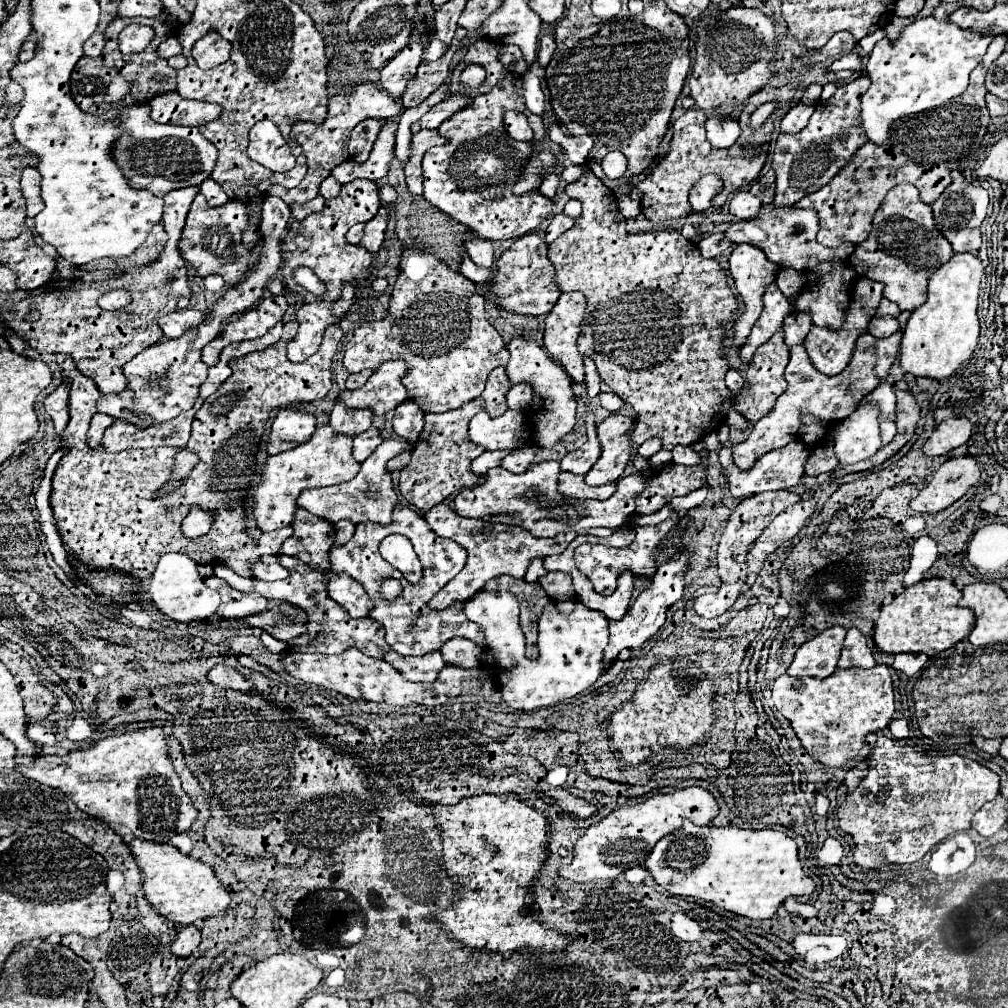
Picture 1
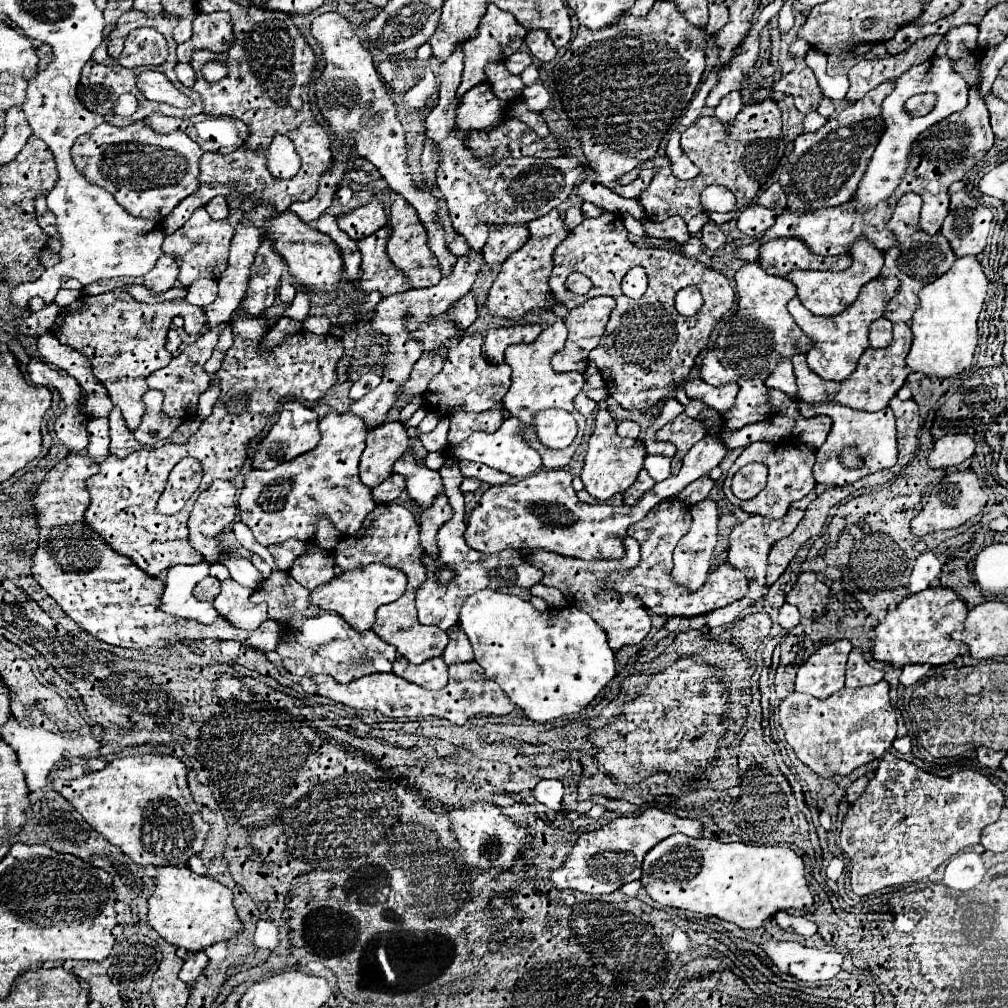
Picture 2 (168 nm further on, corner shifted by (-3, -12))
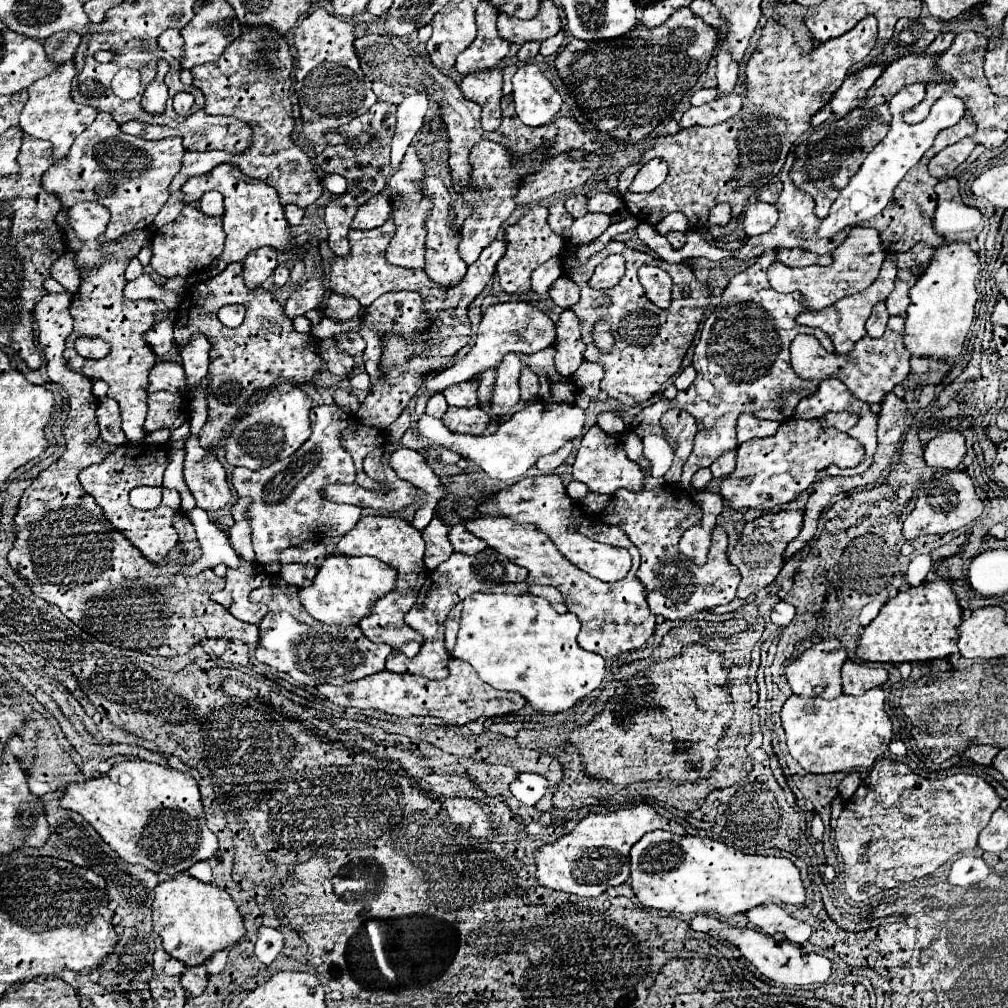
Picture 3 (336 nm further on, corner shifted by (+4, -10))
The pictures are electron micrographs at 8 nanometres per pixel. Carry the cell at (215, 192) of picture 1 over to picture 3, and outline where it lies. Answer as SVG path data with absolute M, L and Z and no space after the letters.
M207 192L201 196L201 212L205 216L223 216L223 196L219 192Z

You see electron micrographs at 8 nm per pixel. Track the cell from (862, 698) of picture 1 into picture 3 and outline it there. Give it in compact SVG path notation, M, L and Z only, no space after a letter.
M871 688L861 696L841 694L833 700L791 696L783 710L781 720L787 734L791 756L811 774L831 774L851 768L867 768L885 754L893 738L891 720L883 708L885 696L881 688Z

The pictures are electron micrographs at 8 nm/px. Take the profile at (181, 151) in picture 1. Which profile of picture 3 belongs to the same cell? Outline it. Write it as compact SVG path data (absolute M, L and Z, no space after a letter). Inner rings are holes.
M107 112L97 114L95 122L87 130L83 130L81 136L75 138L67 156L63 160L57 160L43 176L45 192L55 192L55 196L59 196L61 210L57 212L55 222L57 226L65 230L69 248L71 250L79 248L79 238L75 236L75 232L71 232L67 224L67 212L71 204L77 204L83 200L103 204L111 212L107 230L103 232L103 236L99 236L99 240L103 242L117 240L121 234L127 234L137 228L147 228L149 224L153 224L155 214L163 208L163 204L169 198L169 184L181 168L183 152L185 148L179 136L149 142L143 138L123 134L119 130L119 124ZM109 178L117 182L117 192L109 198L99 198L95 188L99 182Z

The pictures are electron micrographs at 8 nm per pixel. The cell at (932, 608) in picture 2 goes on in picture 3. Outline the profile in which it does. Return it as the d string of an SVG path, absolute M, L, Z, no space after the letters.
M945 580L925 582L917 588L899 592L895 598L887 600L879 616L863 630L857 648L857 658L863 662L927 662L945 658L957 652L961 606L951 586Z

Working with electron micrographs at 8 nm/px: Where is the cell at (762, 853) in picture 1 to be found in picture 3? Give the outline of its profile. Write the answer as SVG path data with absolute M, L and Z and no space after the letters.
M665 830L649 832L633 844L629 884L645 908L665 910L669 914L715 912L723 918L731 918L767 902L805 902L803 882L791 860L749 856L713 838L677 836Z

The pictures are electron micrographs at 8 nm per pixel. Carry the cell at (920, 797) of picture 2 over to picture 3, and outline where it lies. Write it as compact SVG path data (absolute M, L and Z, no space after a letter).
M889 758L875 762L873 770L867 774L853 798L847 800L835 828L835 840L845 866L845 890L849 898L861 902L879 894L881 890L919 880L949 862L953 854L975 848L979 832L989 822L999 804L1001 800L993 786L979 776L955 774L943 780L927 780L915 774L903 762Z

